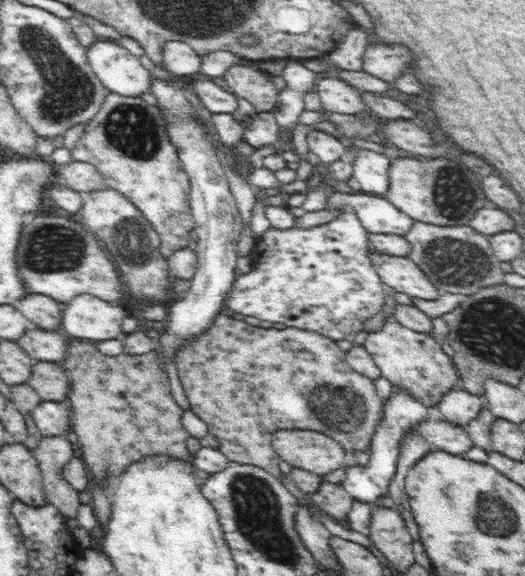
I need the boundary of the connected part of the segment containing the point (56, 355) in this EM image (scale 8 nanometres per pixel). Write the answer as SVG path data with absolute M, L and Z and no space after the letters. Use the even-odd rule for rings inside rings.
M31 326L17 339L17 342L34 362L61 363L68 348L65 335L62 331L45 330Z

